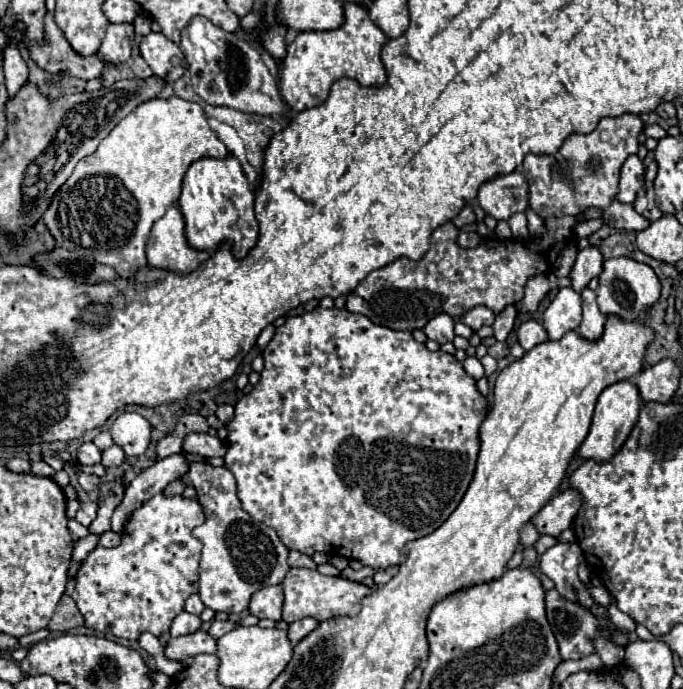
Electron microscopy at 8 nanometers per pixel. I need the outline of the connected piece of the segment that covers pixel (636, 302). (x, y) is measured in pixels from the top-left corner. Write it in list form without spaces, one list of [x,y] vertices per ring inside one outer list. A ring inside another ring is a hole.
[[[616,257],[616,259],[606,259],[604,269],[600,273],[600,285],[596,289],[598,297],[598,307],[604,317],[616,315],[622,321],[638,321],[642,313],[652,309],[658,299],[660,299],[660,281],[656,273],[634,259],[628,257]]]

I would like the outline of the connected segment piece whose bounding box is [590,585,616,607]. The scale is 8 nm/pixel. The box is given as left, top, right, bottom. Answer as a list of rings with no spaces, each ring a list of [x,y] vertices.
[[[600,585],[600,587],[590,587],[590,591],[592,591],[592,597],[600,603],[600,605],[614,605],[616,601],[614,601],[614,597]]]

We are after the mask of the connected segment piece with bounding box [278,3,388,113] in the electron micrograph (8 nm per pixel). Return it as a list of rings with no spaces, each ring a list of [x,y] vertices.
[[[360,3],[344,5],[344,23],[332,31],[306,31],[286,47],[286,55],[278,63],[278,89],[294,113],[318,107],[326,101],[334,81],[350,77],[364,87],[380,87],[386,83],[386,69],[380,59],[386,35],[370,19],[368,9]]]

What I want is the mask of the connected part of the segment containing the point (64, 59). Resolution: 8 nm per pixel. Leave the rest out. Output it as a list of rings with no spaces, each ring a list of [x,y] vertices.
[[[46,13],[46,39],[50,45],[38,49],[30,49],[30,57],[48,73],[66,71],[70,77],[78,79],[96,79],[104,69],[104,61],[98,55],[84,57],[72,49],[68,39],[64,37],[62,29],[58,29],[52,13]]]

